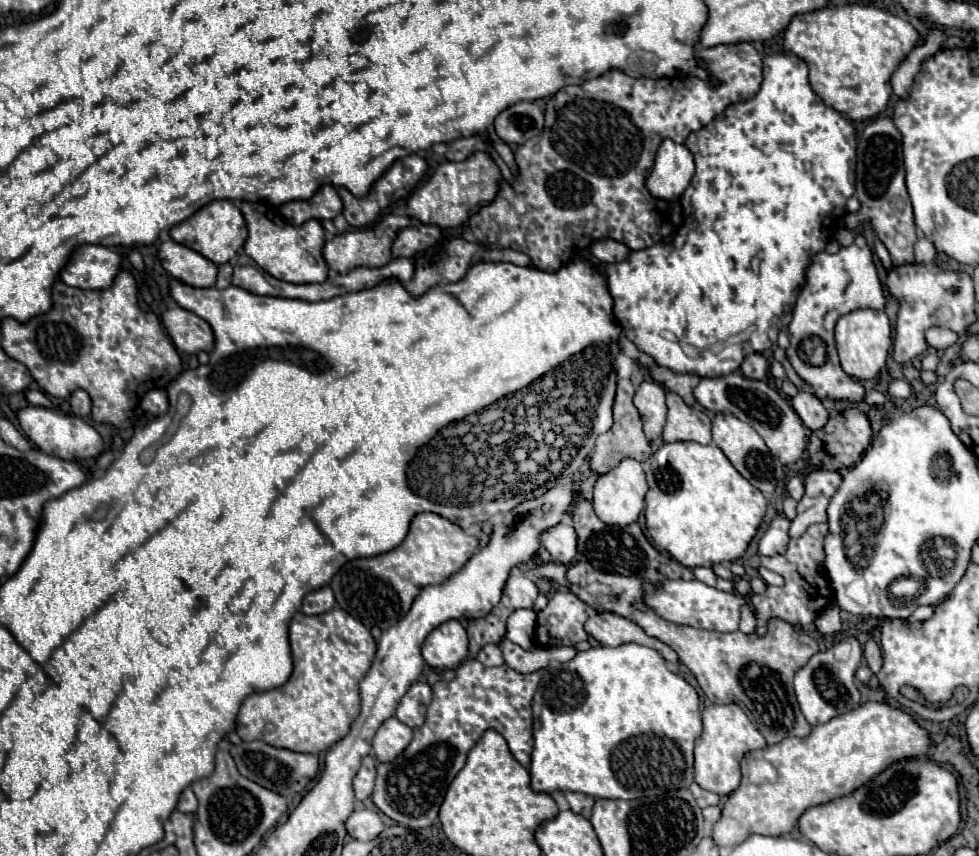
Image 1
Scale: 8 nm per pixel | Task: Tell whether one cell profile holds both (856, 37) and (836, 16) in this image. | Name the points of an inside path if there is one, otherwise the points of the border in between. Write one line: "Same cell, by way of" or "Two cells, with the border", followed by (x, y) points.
Same cell, by way of (854, 38)

